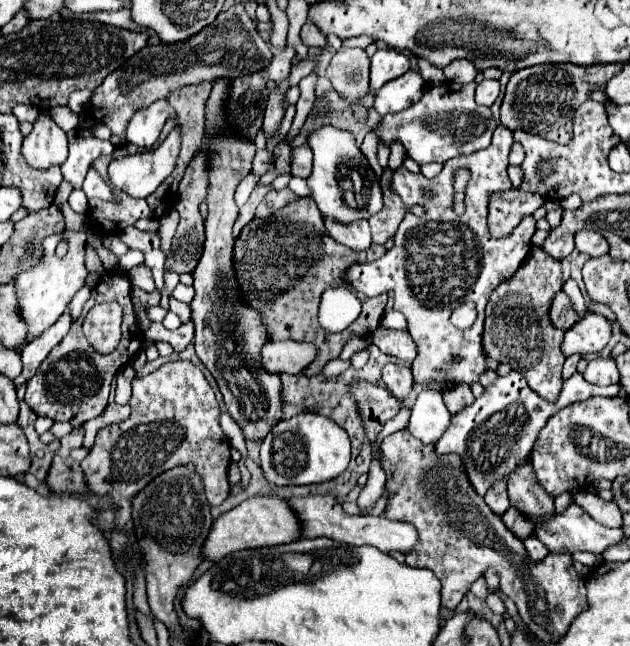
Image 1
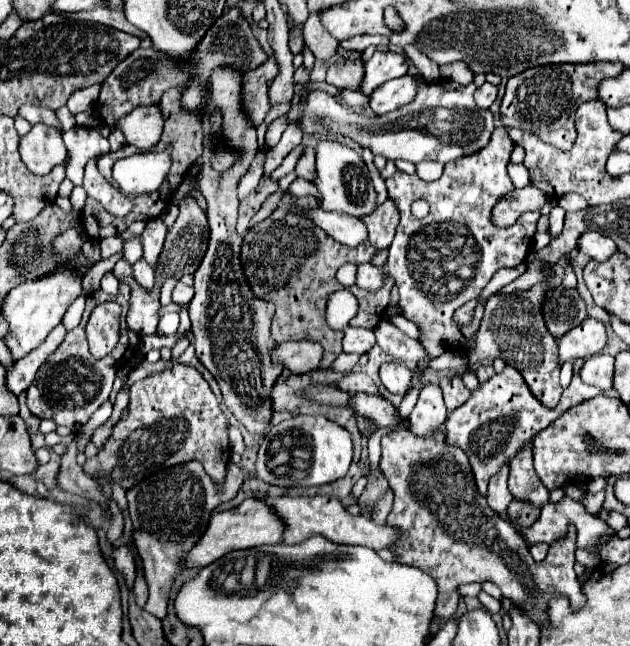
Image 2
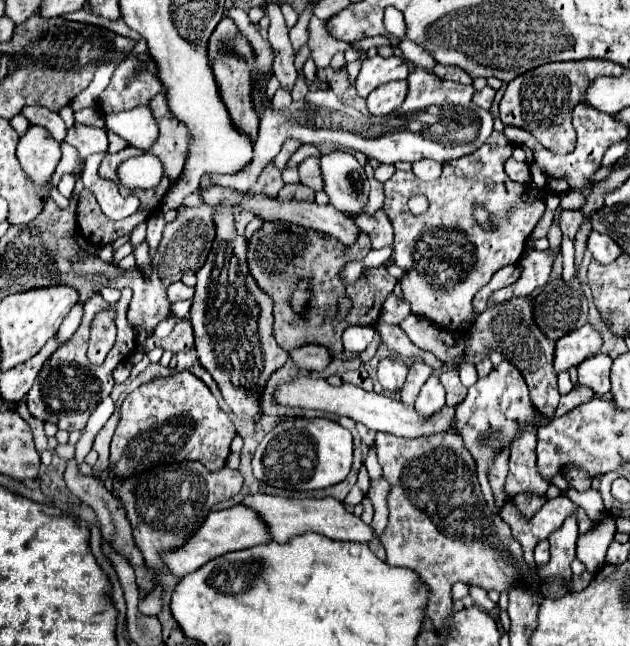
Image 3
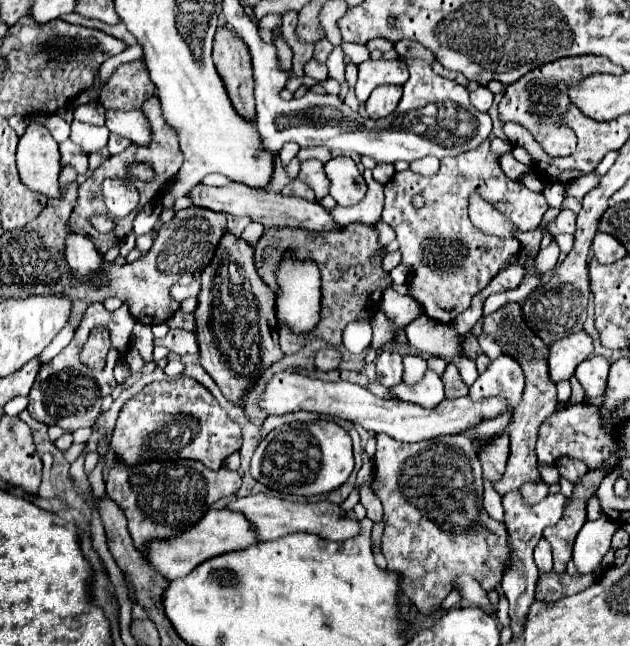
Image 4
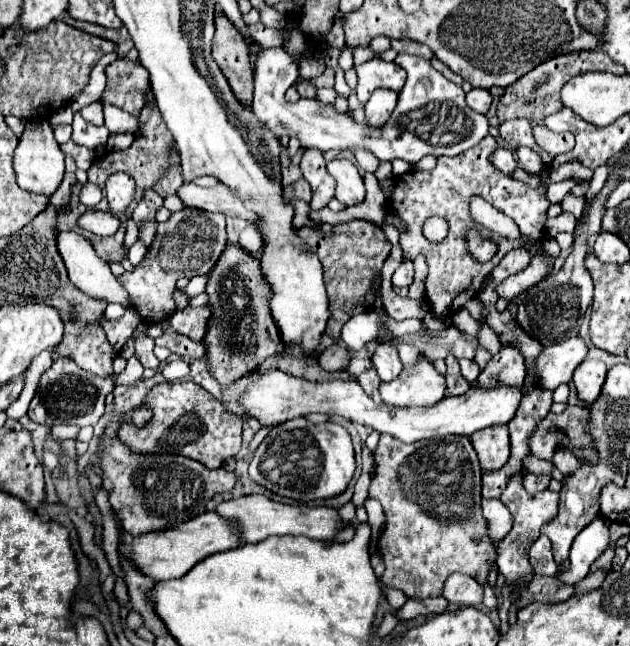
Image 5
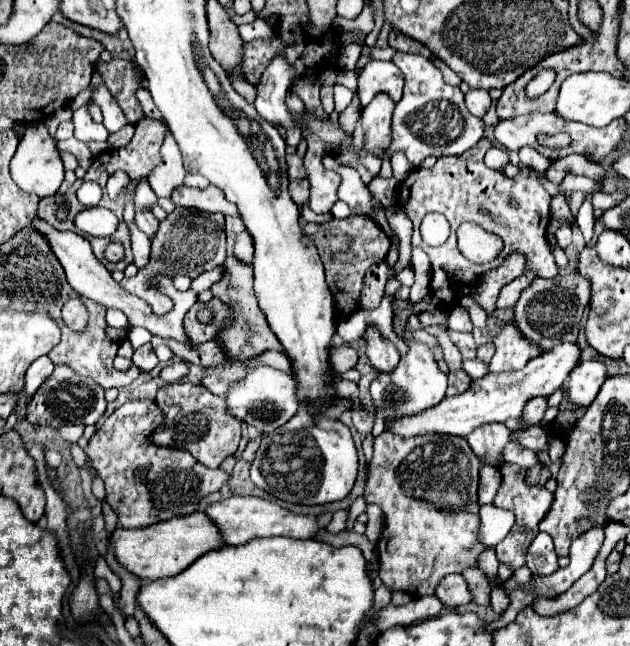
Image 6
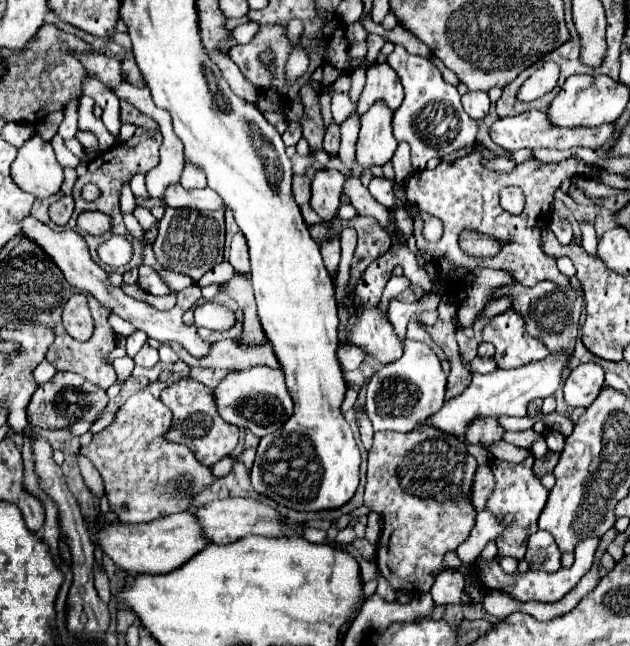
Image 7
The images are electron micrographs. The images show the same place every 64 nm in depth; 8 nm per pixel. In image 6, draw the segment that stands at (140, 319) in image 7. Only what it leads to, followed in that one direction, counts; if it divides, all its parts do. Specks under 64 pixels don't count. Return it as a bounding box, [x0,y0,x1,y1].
[34,218,196,342]

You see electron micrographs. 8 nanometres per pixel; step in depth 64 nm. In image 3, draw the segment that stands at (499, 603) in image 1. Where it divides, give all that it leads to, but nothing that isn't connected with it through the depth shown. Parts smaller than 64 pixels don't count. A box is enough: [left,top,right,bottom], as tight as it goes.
[470,586,498,612]

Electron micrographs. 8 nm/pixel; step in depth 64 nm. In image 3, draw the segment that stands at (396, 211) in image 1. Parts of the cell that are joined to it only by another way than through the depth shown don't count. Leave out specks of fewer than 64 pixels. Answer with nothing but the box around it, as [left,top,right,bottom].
[356,208,392,248]

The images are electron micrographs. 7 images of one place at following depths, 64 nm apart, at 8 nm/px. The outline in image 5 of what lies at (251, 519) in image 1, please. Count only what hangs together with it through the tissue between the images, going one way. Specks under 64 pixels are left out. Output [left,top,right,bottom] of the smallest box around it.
[122,512,242,580]

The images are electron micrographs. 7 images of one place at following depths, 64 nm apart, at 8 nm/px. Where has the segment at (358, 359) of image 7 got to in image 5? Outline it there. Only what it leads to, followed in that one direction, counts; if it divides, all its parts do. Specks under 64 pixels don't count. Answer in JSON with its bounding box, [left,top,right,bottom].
[318,344,350,372]

